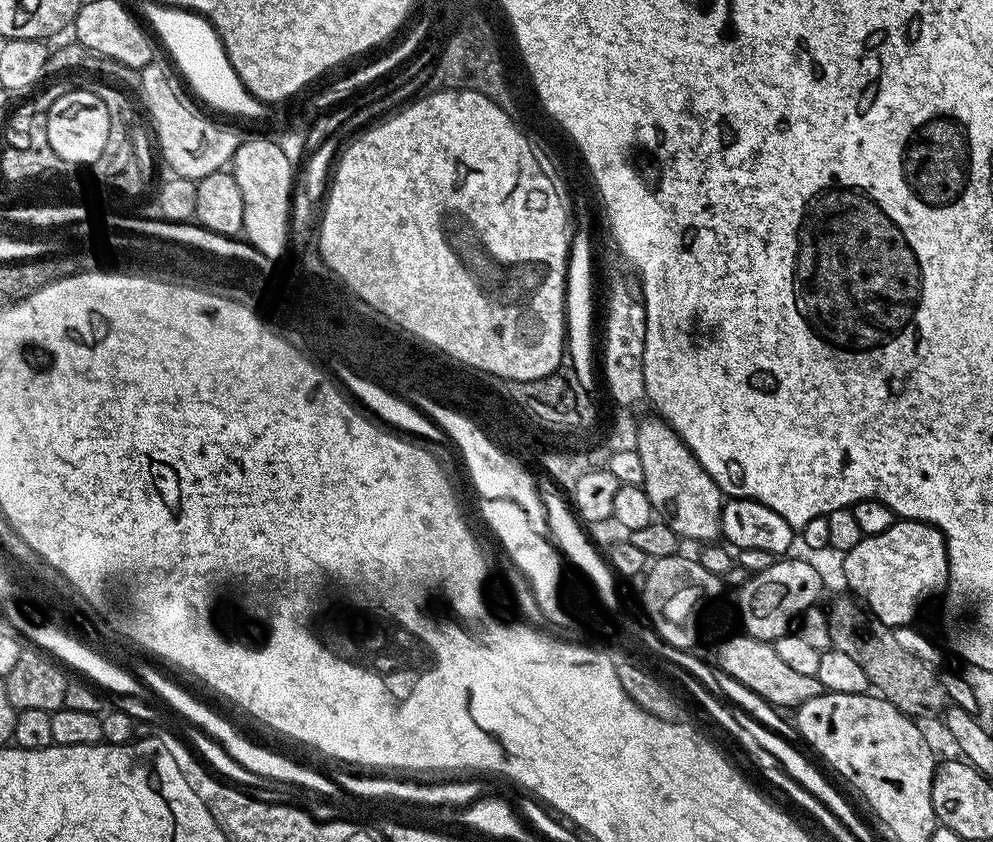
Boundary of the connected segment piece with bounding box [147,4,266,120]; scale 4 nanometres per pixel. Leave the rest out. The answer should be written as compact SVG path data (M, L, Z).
M152 4L148 8L148 20L150 28L152 23L151 31L156 31L164 39L173 62L180 67L185 82L196 91L198 99L205 100L210 107L228 116L245 116L248 120L256 120L266 111L265 105L248 93L234 66L230 66L219 36L203 16L171 6L163 8L160 4Z

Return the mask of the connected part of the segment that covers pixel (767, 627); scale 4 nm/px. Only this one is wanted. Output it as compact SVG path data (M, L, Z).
M780 558L761 572L753 572L735 593L743 631L759 640L775 642L789 631L788 623L795 621L820 596L820 572L804 560Z

